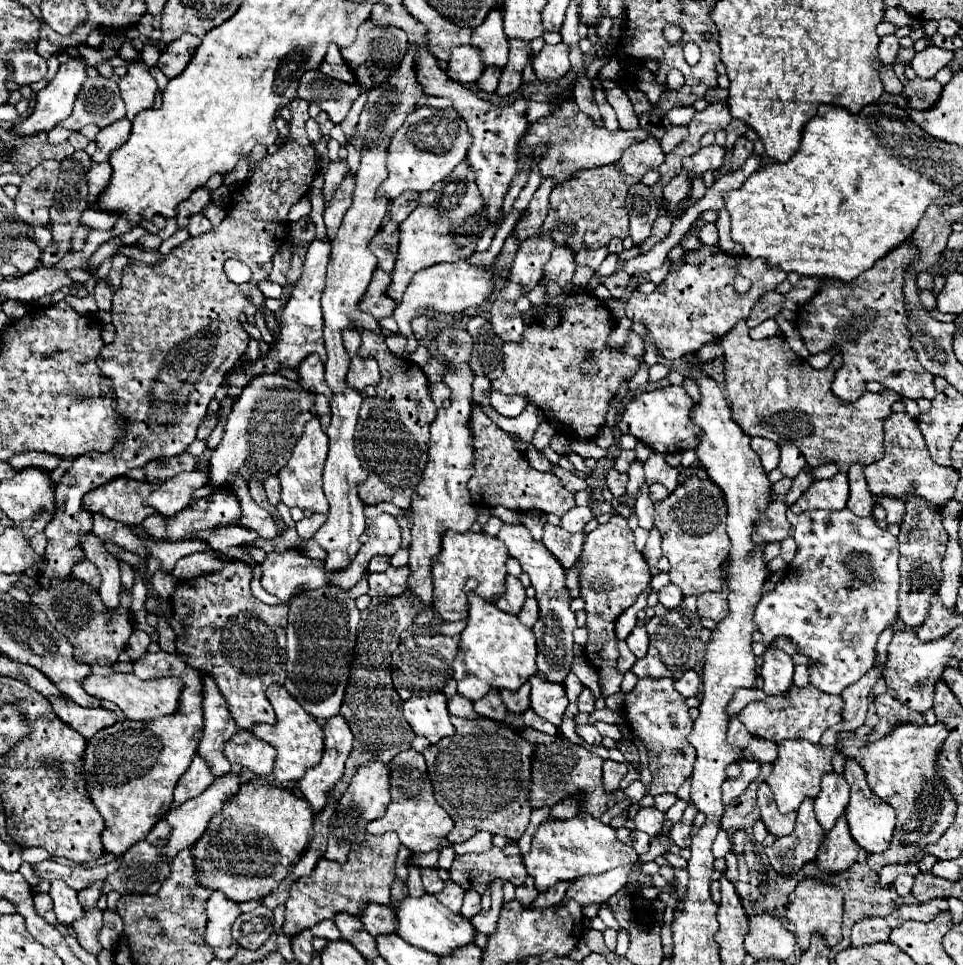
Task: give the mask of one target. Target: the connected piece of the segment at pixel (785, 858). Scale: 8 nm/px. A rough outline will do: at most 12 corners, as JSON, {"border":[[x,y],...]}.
{"border":[[813,798],[797,810],[789,836],[765,854],[779,874],[817,858],[823,830]]}

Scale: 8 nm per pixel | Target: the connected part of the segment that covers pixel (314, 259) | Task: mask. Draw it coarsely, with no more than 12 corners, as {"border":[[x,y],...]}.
{"border":[[331,238],[307,246],[303,274],[279,312],[269,354],[243,364],[229,396],[245,388],[245,374],[297,368],[321,342],[321,290]]}

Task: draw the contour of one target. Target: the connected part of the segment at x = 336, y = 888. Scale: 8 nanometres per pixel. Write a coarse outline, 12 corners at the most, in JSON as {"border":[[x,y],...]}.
{"border":[[365,834],[347,862],[291,884],[283,932],[391,902],[399,838]]}

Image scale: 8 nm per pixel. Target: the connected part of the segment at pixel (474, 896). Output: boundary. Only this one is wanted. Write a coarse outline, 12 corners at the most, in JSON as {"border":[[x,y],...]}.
{"border":[[479,892],[465,894],[461,914],[465,918],[481,912]]}

